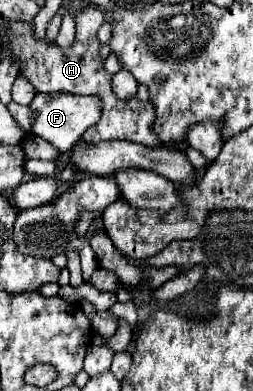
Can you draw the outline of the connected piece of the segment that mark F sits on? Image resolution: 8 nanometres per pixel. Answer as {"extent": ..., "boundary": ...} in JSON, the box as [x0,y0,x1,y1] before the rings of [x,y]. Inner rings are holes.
{"extent":[31,93,101,153],"boundary":[[[37,93],[35,99],[31,101],[31,109],[35,113],[31,123],[31,133],[49,141],[61,153],[69,151],[73,143],[85,133],[85,129],[91,127],[95,121],[99,121],[101,115],[101,103],[97,97],[81,97],[81,95],[65,95],[65,93],[53,93],[53,95]]]}

